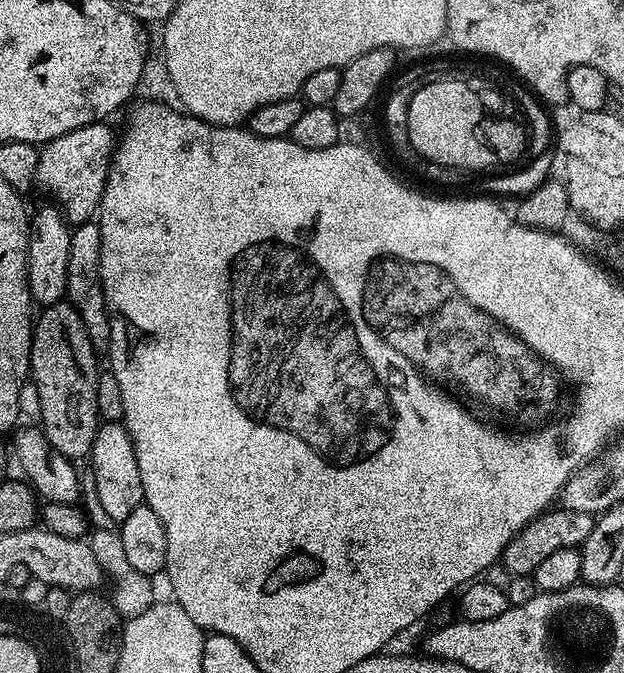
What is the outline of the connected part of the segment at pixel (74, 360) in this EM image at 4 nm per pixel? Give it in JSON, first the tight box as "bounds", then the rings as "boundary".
{"bounds":[30,299,102,462],"boundary":[[[67,299],[47,305],[41,312],[44,313],[35,317],[32,330],[30,369],[30,384],[36,387],[36,400],[40,403],[38,424],[53,452],[80,462],[91,453],[96,430],[102,423],[98,410],[98,378],[102,368],[96,365],[98,353],[90,342],[90,334],[86,334],[86,325]]]}

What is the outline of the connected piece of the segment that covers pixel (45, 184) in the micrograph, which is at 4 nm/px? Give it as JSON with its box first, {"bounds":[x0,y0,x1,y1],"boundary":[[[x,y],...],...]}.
{"bounds":[36,122,114,225],"boundary":[[[101,122],[70,130],[40,148],[36,188],[53,196],[69,225],[89,223],[97,215],[100,199],[108,181],[108,169],[114,151],[114,136]]]}

